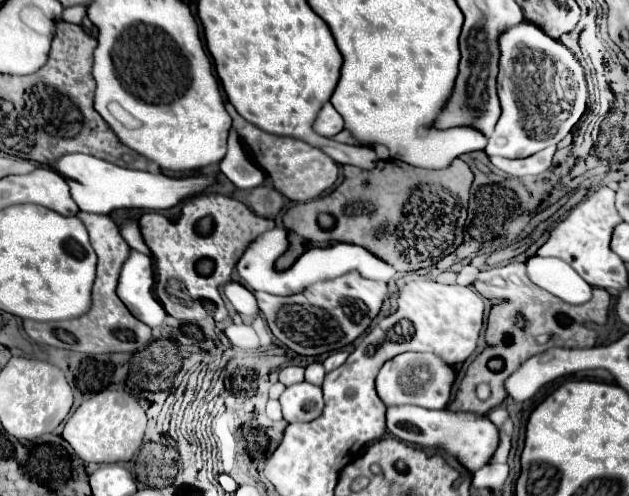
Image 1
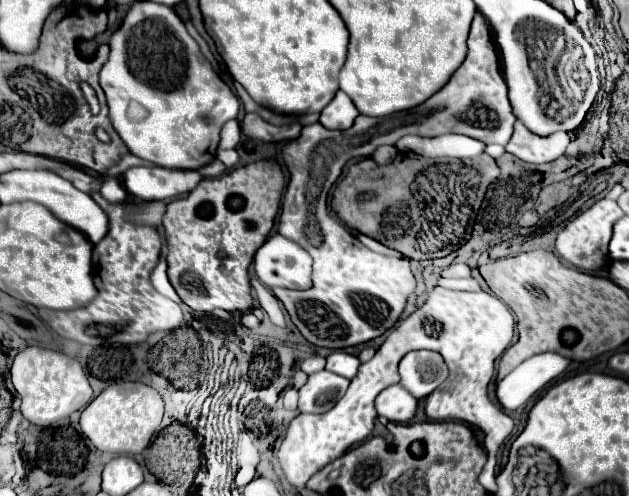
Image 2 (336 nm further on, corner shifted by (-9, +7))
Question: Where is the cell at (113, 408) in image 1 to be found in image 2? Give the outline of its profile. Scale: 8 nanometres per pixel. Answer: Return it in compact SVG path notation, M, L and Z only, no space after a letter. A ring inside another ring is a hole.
M114 383L104 389L84 411L80 417L82 433L100 449L108 453L142 453L148 445L152 435L156 433L164 415L164 401L162 395L144 383Z

